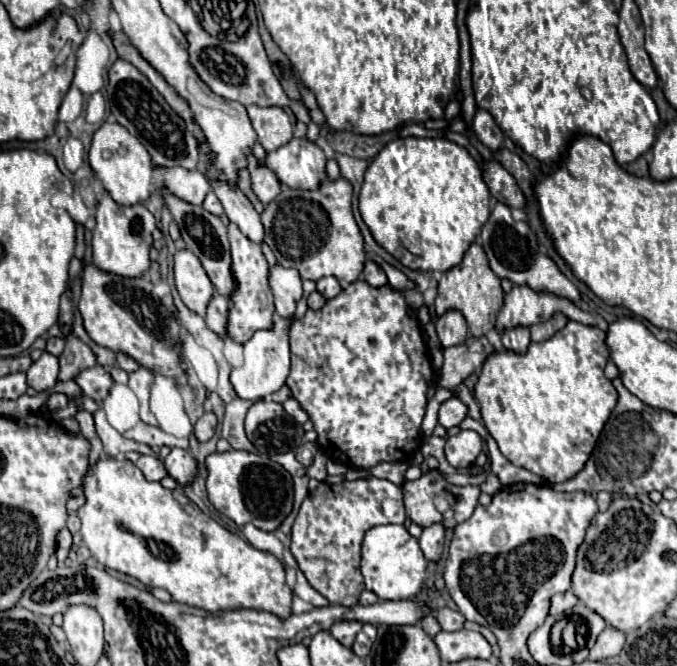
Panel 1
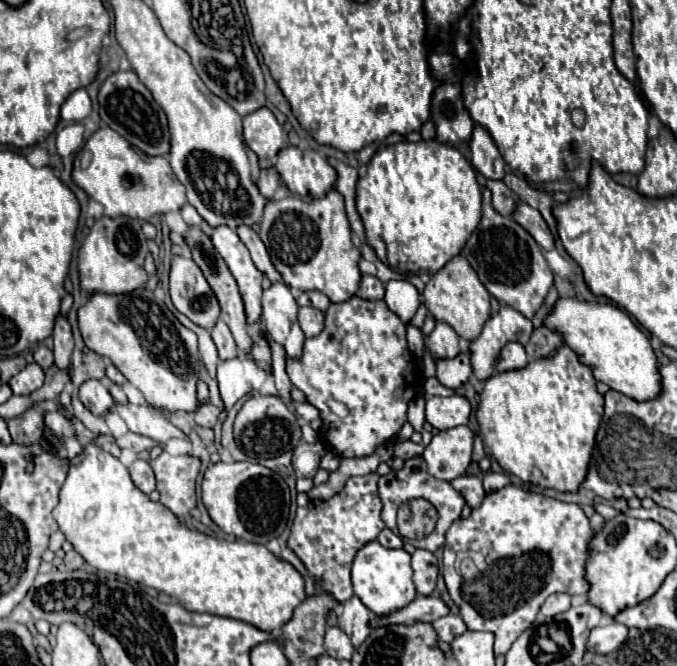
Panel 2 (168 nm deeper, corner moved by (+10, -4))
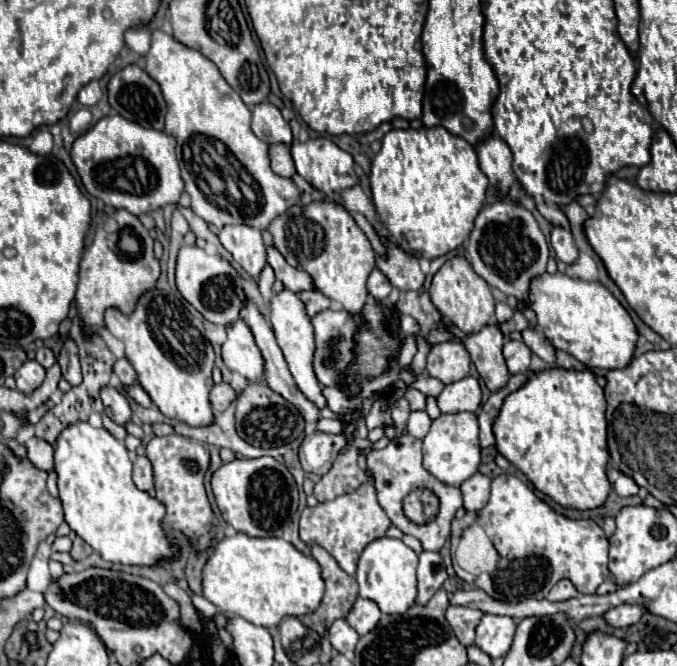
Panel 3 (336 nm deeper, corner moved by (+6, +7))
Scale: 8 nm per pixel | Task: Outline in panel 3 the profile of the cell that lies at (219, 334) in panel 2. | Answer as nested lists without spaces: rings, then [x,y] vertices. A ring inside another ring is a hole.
[[[243,320],[227,328],[227,340],[223,344],[223,362],[229,370],[239,372],[249,382],[263,380],[265,360],[253,340],[253,332],[249,332],[249,326]]]

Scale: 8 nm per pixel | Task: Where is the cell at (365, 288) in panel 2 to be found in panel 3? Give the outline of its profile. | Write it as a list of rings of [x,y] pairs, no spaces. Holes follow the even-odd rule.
[[[375,268],[367,280],[367,292],[377,300],[377,302],[383,302],[389,294],[391,294],[391,282],[385,278],[385,274]]]

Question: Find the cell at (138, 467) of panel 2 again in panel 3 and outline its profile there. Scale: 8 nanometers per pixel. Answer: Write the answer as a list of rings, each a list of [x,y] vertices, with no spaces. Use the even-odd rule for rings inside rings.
[[[137,456],[133,462],[133,482],[139,490],[149,492],[153,488],[153,468],[147,456]]]

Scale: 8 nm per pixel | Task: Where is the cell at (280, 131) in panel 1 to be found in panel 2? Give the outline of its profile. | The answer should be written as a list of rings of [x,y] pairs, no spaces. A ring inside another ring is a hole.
[[[261,107],[243,117],[243,137],[247,147],[253,149],[257,157],[269,159],[275,159],[285,143],[283,127],[267,107]]]

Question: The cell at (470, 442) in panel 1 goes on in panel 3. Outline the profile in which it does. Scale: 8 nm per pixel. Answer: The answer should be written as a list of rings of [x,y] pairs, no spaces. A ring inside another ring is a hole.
[[[473,412],[441,414],[433,420],[427,436],[423,438],[423,466],[443,484],[461,486],[469,476],[479,470],[481,446],[479,446],[479,426]]]

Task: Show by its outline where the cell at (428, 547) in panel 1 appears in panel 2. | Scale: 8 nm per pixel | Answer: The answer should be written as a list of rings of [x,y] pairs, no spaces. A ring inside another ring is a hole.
[[[415,549],[413,559],[411,559],[411,567],[413,567],[413,581],[415,581],[417,591],[421,595],[429,595],[435,589],[435,581],[439,575],[435,555],[425,549]]]

